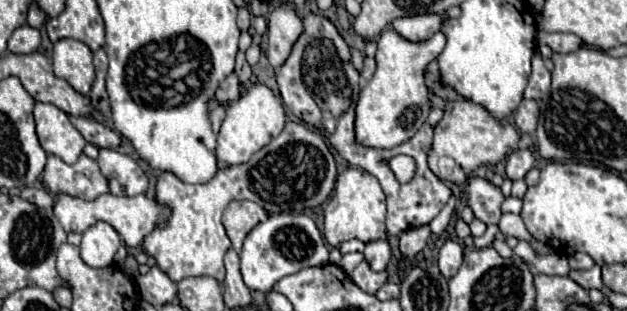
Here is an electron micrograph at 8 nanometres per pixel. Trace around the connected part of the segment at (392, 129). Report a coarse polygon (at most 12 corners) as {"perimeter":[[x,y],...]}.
{"perimeter":[[445,36],[377,40],[361,88],[355,140],[389,150],[429,114],[427,64]]}

